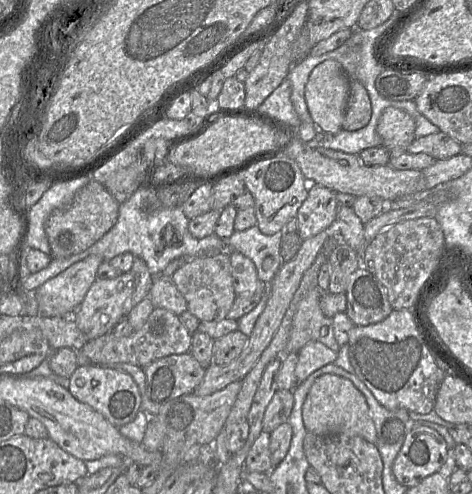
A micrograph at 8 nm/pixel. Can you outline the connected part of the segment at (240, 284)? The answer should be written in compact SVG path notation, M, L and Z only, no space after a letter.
M238 251L229 254L233 287L237 295L244 292L266 292L266 283L258 278L254 262Z

